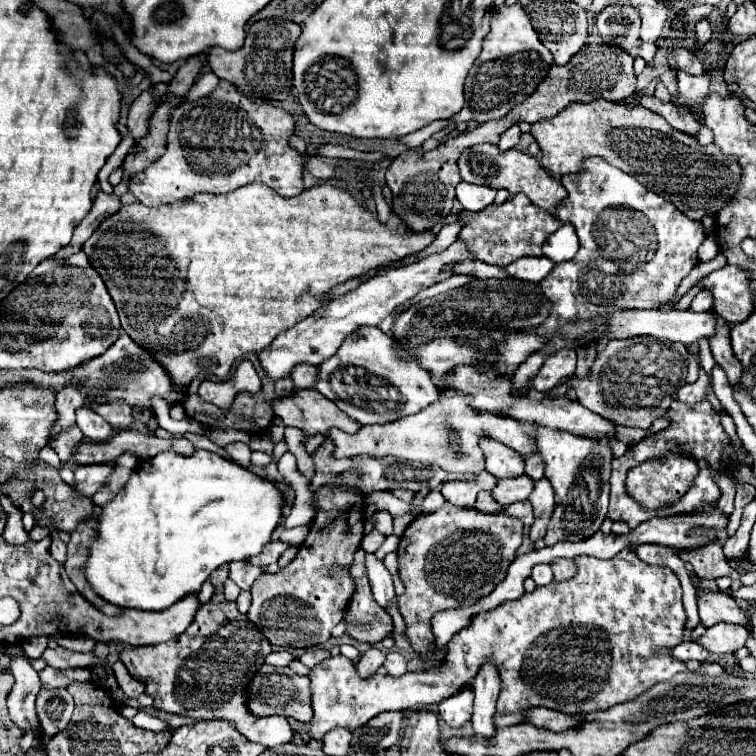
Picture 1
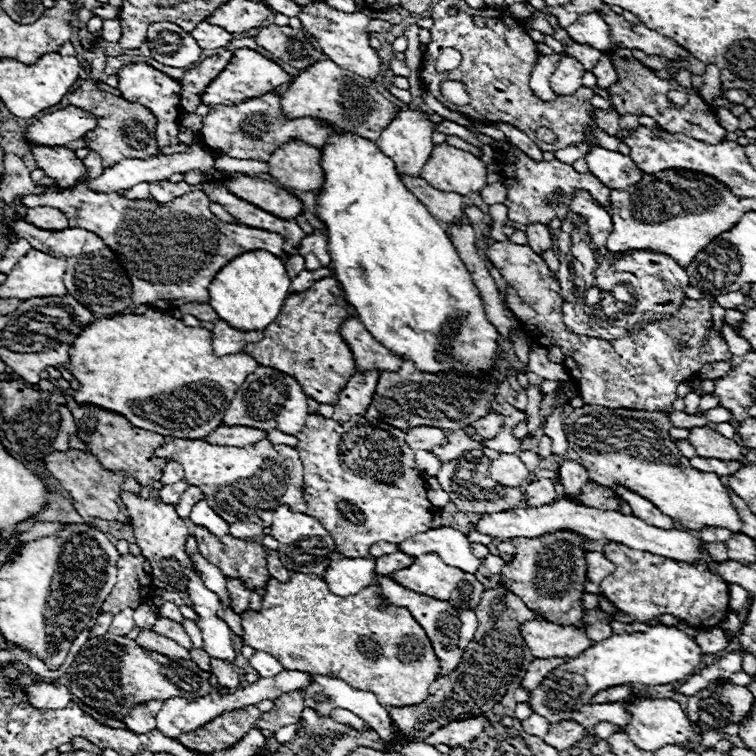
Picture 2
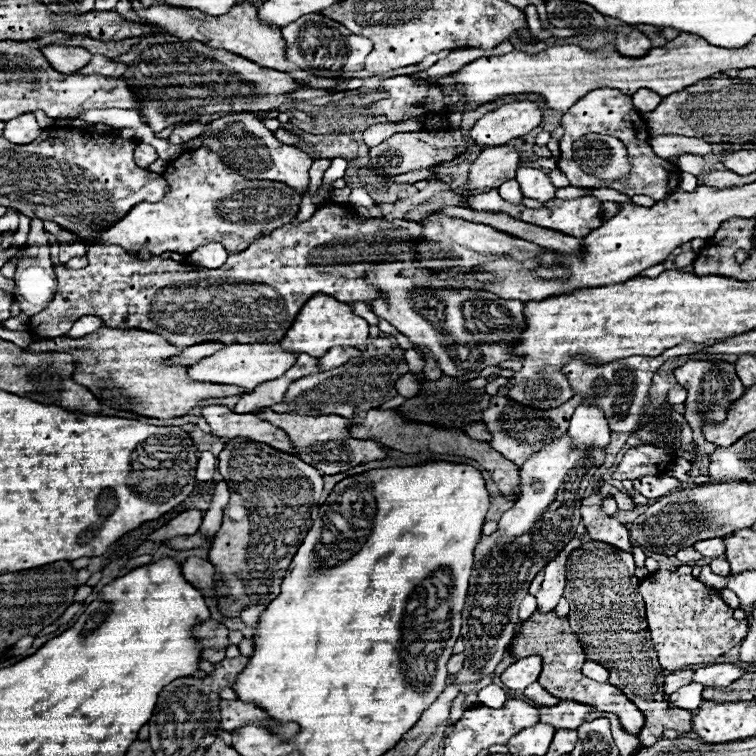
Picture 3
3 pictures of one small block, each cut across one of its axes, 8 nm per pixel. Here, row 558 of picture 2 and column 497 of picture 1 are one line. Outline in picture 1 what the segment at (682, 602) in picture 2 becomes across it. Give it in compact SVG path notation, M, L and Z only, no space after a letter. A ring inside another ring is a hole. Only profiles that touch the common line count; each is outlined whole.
M622 550L616 558L598 560L592 556L576 558L578 574L566 582L552 582L538 586L532 594L524 594L516 602L506 602L488 614L472 618L470 626L460 630L446 646L446 654L434 670L406 672L400 678L388 674L374 674L372 678L360 678L356 664L344 656L326 658L310 670L312 686L312 708L314 720L308 724L308 734L320 740L332 728L360 728L372 716L398 710L408 712L420 704L440 704L454 696L462 688L470 686L478 670L494 662L500 674L500 696L498 714L522 712L534 706L546 706L552 710L566 712L568 704L580 704L580 712L608 710L614 704L628 702L650 690L658 682L672 678L686 668L672 656L672 648L682 642L686 614L682 606L682 588L678 576L664 566L648 566L636 558L634 550Z

